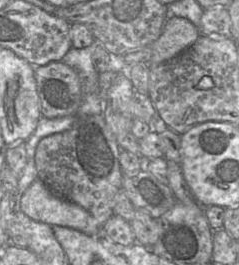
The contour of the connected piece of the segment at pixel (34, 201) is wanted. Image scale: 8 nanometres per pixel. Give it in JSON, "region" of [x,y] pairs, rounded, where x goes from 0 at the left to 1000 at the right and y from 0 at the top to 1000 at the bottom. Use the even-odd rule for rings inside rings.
{"region":[[[163,675],[100,725],[84,777],[142,834],[318,864],[377,891],[435,891],[427,853],[368,796],[226,736]]]}

